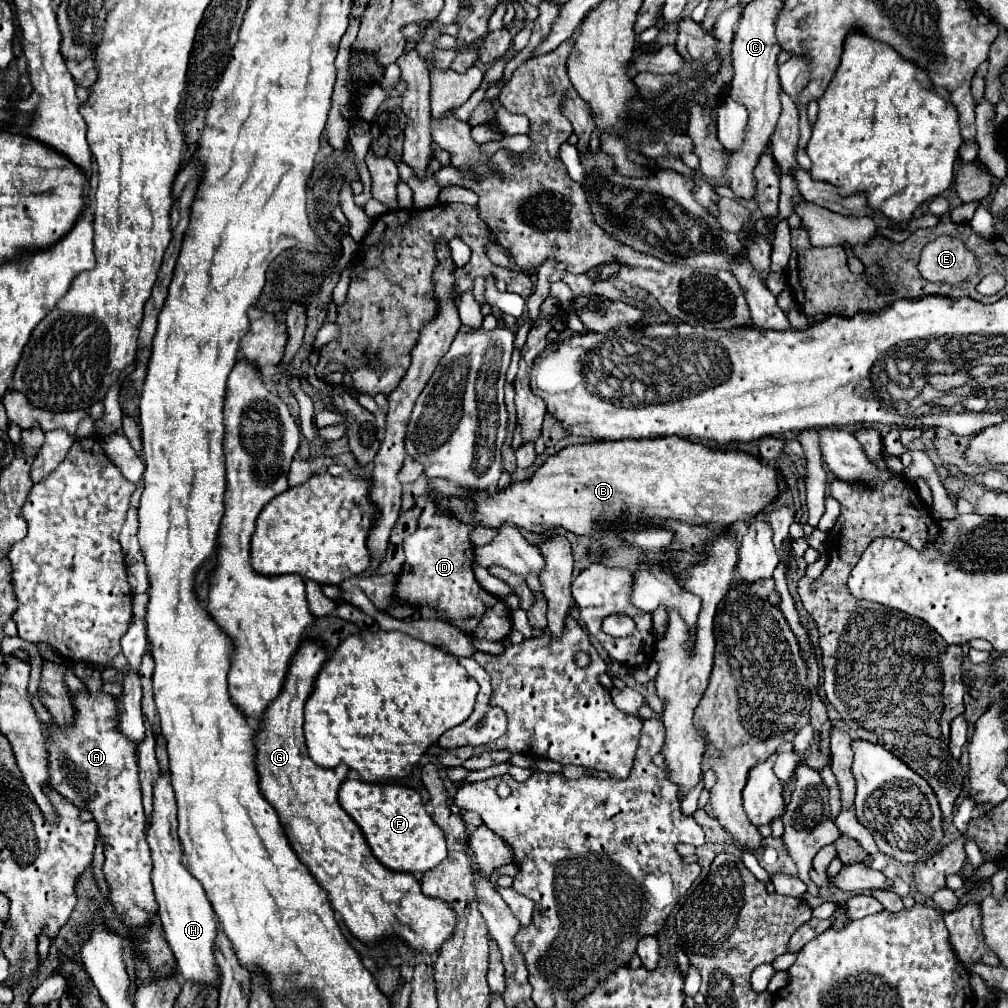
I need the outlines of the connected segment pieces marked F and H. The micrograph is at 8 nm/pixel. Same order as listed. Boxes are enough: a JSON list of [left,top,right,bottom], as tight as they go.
[[339,779,447,871],[145,771,221,987]]

